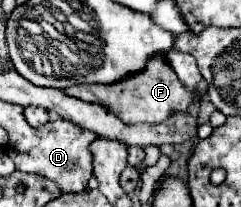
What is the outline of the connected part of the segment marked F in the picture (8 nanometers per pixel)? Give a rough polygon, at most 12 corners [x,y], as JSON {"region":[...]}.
{"region":[[165,56],[115,84],[77,84],[67,96],[101,104],[123,124],[159,124],[191,92]]}

